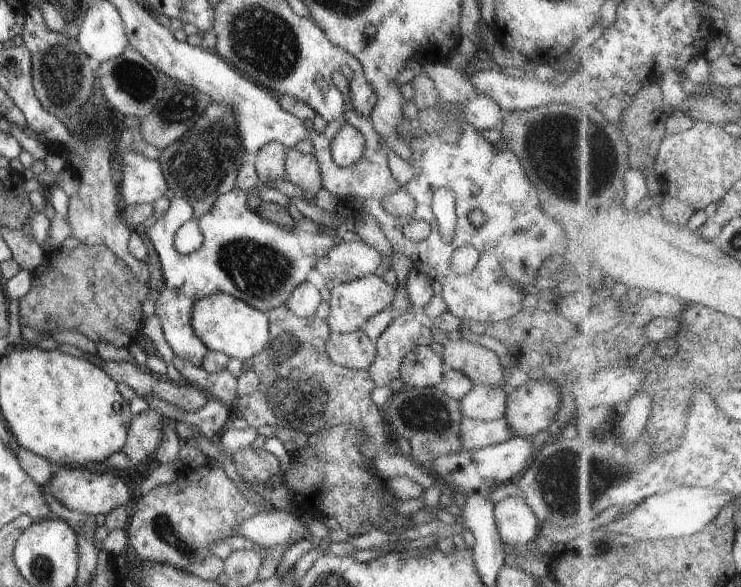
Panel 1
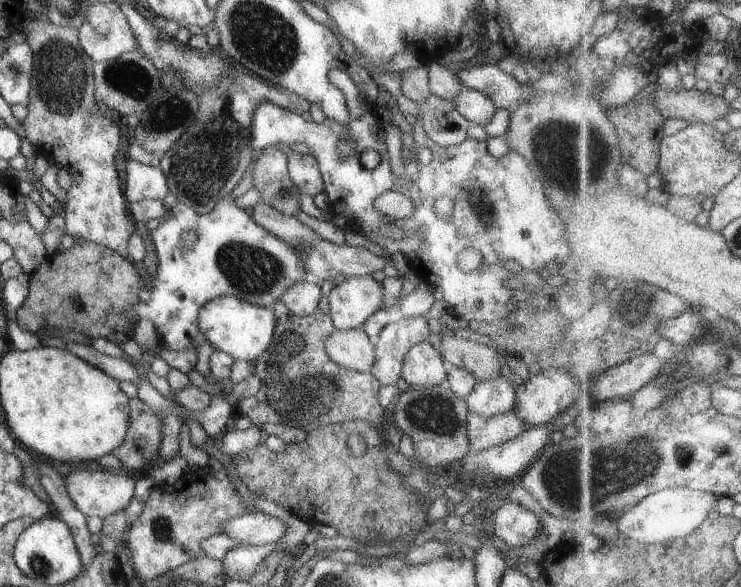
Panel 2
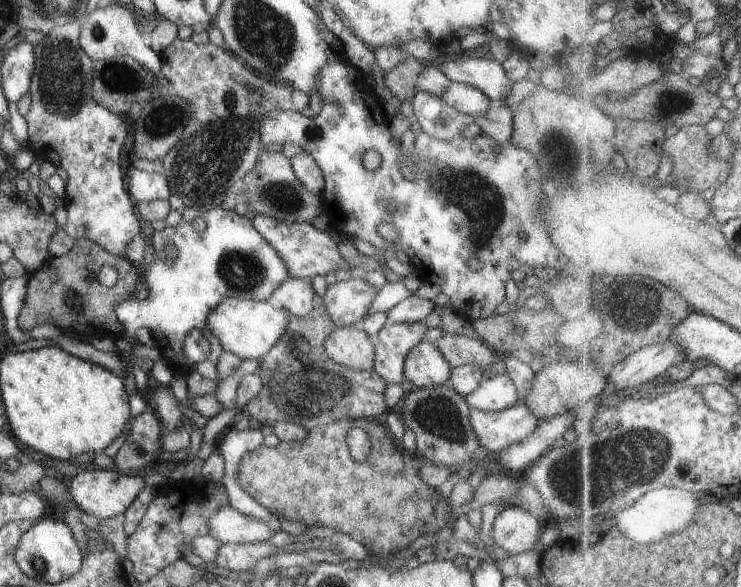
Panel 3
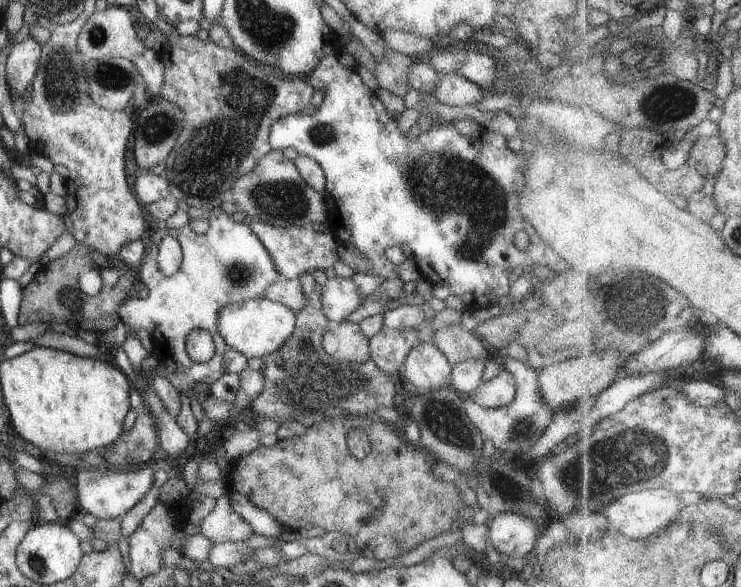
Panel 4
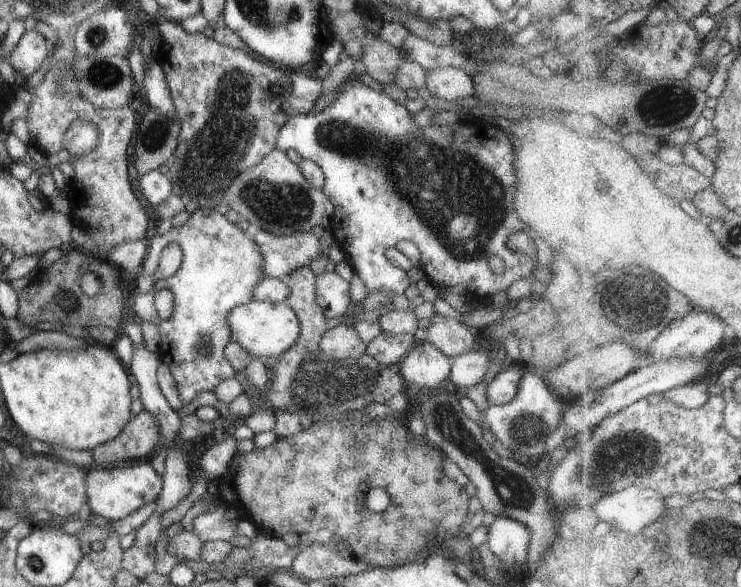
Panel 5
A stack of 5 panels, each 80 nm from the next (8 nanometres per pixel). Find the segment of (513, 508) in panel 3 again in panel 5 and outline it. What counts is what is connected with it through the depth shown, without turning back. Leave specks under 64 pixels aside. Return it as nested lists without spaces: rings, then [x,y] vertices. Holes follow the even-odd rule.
[[[495,517],[489,524],[484,545],[506,569],[526,561],[530,528],[509,517]]]

